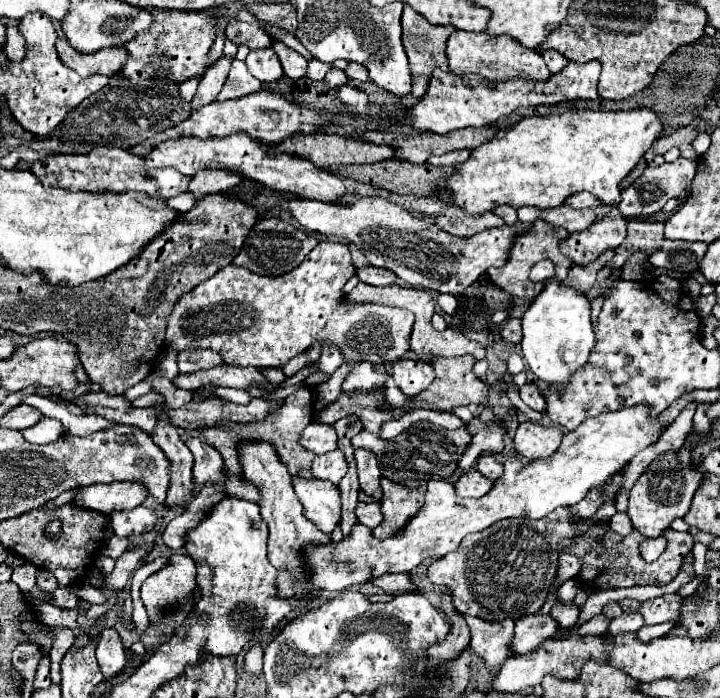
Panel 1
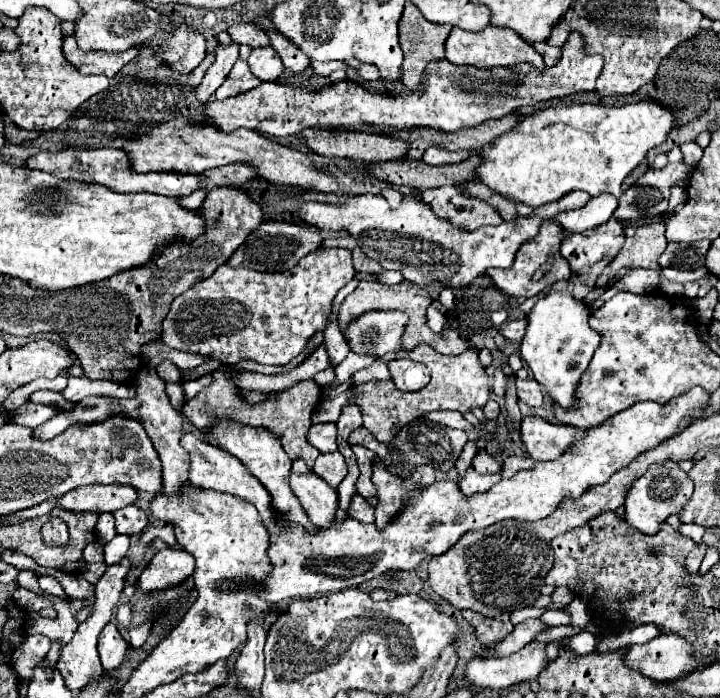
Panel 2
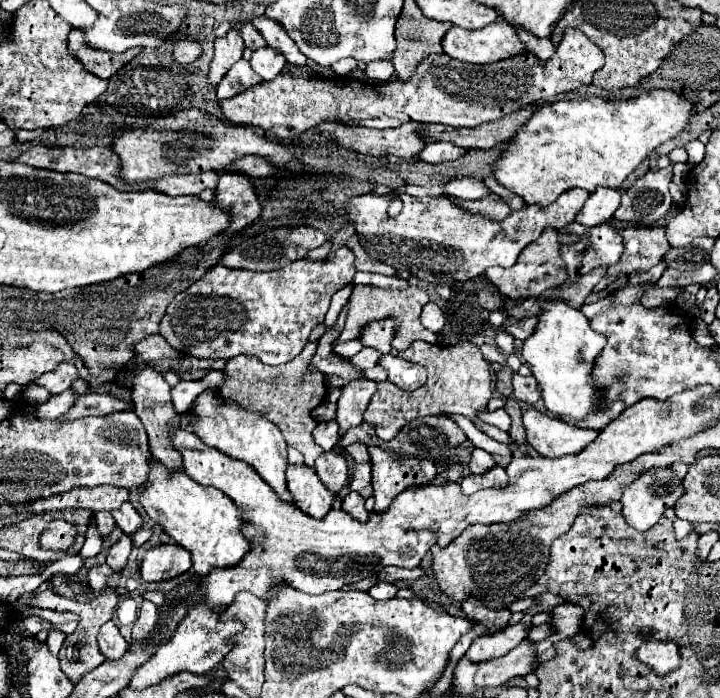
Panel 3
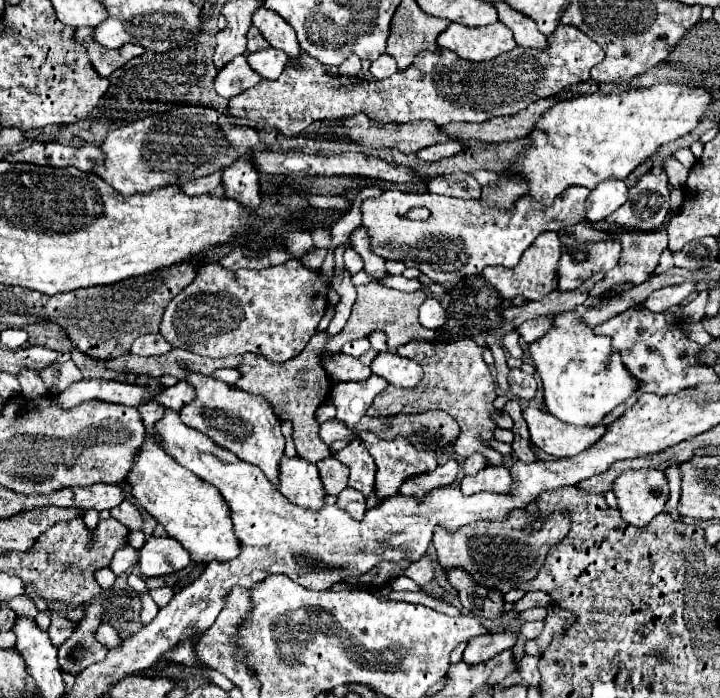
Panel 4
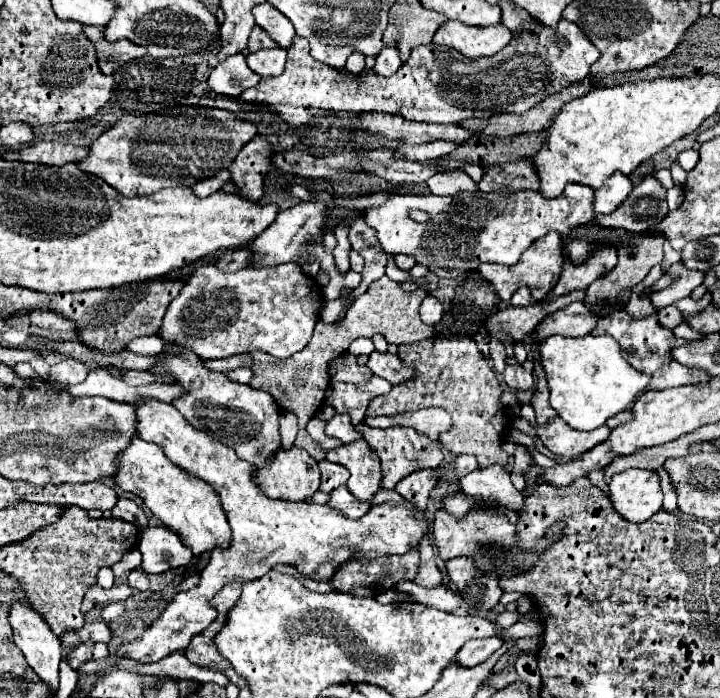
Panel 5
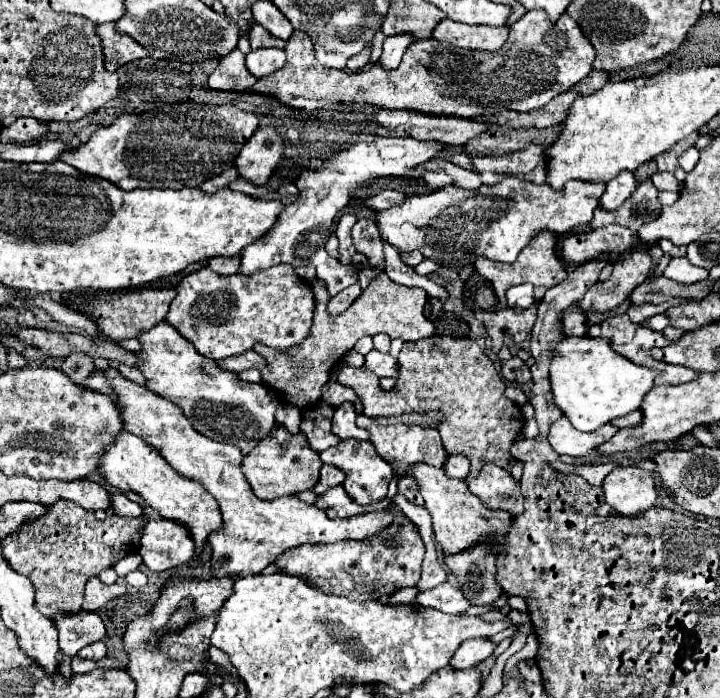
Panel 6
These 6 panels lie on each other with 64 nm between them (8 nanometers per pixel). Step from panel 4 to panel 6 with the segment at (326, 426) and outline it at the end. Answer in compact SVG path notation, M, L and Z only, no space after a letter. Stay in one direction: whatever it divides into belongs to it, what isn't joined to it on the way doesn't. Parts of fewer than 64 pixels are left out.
M342 404L340 408L336 408L336 414L332 418L332 432L342 440L348 440L348 438L368 440L368 430L356 426L356 416L358 412L354 404Z

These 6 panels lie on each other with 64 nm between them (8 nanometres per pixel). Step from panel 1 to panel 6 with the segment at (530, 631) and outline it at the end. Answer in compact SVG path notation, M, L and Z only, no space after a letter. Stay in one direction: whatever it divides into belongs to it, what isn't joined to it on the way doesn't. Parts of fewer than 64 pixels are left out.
M472 638L466 640L464 644L460 644L460 648L456 650L456 654L450 660L450 666L456 670L466 670L476 666L478 662L486 660L492 652L494 652L494 644L486 638Z

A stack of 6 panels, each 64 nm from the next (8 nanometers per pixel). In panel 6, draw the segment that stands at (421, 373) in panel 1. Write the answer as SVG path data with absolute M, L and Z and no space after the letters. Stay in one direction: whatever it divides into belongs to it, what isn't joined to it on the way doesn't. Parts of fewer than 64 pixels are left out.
M370 350L366 354L366 362L364 362L364 368L374 372L376 376L384 378L384 376L394 376L396 370L398 370L398 362L394 356L390 354L382 354L378 350Z

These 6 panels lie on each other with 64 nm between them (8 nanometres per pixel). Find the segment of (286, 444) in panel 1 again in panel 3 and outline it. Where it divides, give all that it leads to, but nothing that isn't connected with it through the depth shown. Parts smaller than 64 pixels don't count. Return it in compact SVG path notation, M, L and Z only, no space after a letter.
M308 342L294 360L282 366L260 364L260 360L256 360L254 356L236 356L228 360L224 368L226 382L218 388L224 398L238 400L244 408L264 412L282 430L286 444L304 454L304 462L308 466L314 466L314 460L324 454L324 450L312 440L312 432L316 428L316 420L312 420L312 410L326 398L328 390L324 374L310 368L316 348L318 342Z

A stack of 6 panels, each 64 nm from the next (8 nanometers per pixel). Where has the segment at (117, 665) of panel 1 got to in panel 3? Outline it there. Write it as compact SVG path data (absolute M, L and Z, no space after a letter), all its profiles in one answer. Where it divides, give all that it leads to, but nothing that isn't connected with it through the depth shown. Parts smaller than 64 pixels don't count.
M106 622L100 628L98 645L106 658L120 658L128 648L128 642L122 638L122 634L114 622Z

